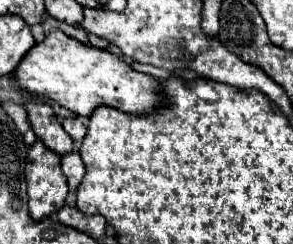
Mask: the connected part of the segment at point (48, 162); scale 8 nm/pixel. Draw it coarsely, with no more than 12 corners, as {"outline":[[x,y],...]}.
{"outline":[[41,140],[29,150],[25,180],[31,218],[63,208],[61,156]]}

